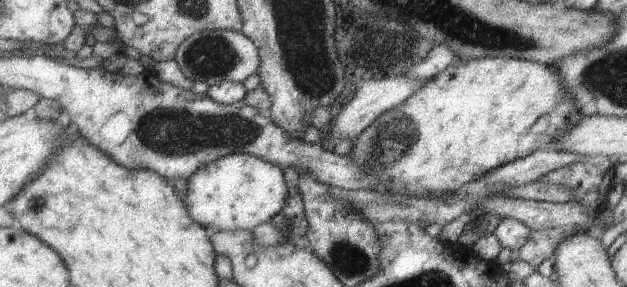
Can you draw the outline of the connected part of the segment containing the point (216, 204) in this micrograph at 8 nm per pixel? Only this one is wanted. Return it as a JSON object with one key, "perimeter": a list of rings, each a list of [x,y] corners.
{"perimeter":[[[247,153],[228,154],[194,170],[186,180],[186,193],[182,200],[193,222],[203,228],[214,226],[218,231],[252,230],[255,225],[269,220],[283,208],[288,182],[283,179],[282,170],[266,160]]]}

